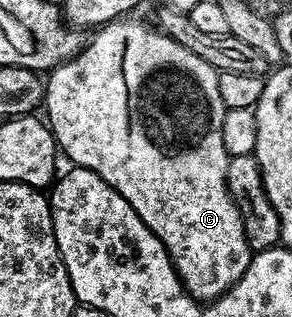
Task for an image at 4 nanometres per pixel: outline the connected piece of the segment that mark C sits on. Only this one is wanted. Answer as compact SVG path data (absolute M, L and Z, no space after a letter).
M122 17L114 22L106 23L94 34L97 36L90 43L88 40L88 43L73 58L60 63L48 72L43 111L46 111L44 114L47 116L49 128L53 131L53 137L57 140L60 154L64 158L66 155L70 159L68 161L70 164L86 167L99 173L99 177L103 177L103 181L107 181L111 189L119 192L127 201L127 205L131 205L131 209L139 213L147 229L151 229L151 233L155 233L155 237L163 241L167 253L173 258L173 267L191 298L198 301L212 301L219 298L225 291L232 289L241 280L243 273L247 273L255 254L247 241L245 216L241 214L227 189L227 167L231 156L227 153L227 145L223 145L223 121L227 108L223 105L223 97L219 95L218 72L211 65L207 65L203 57L195 57L191 49L183 49L183 45L167 37L164 31L160 29L152 31L147 24L133 18L137 17Z

